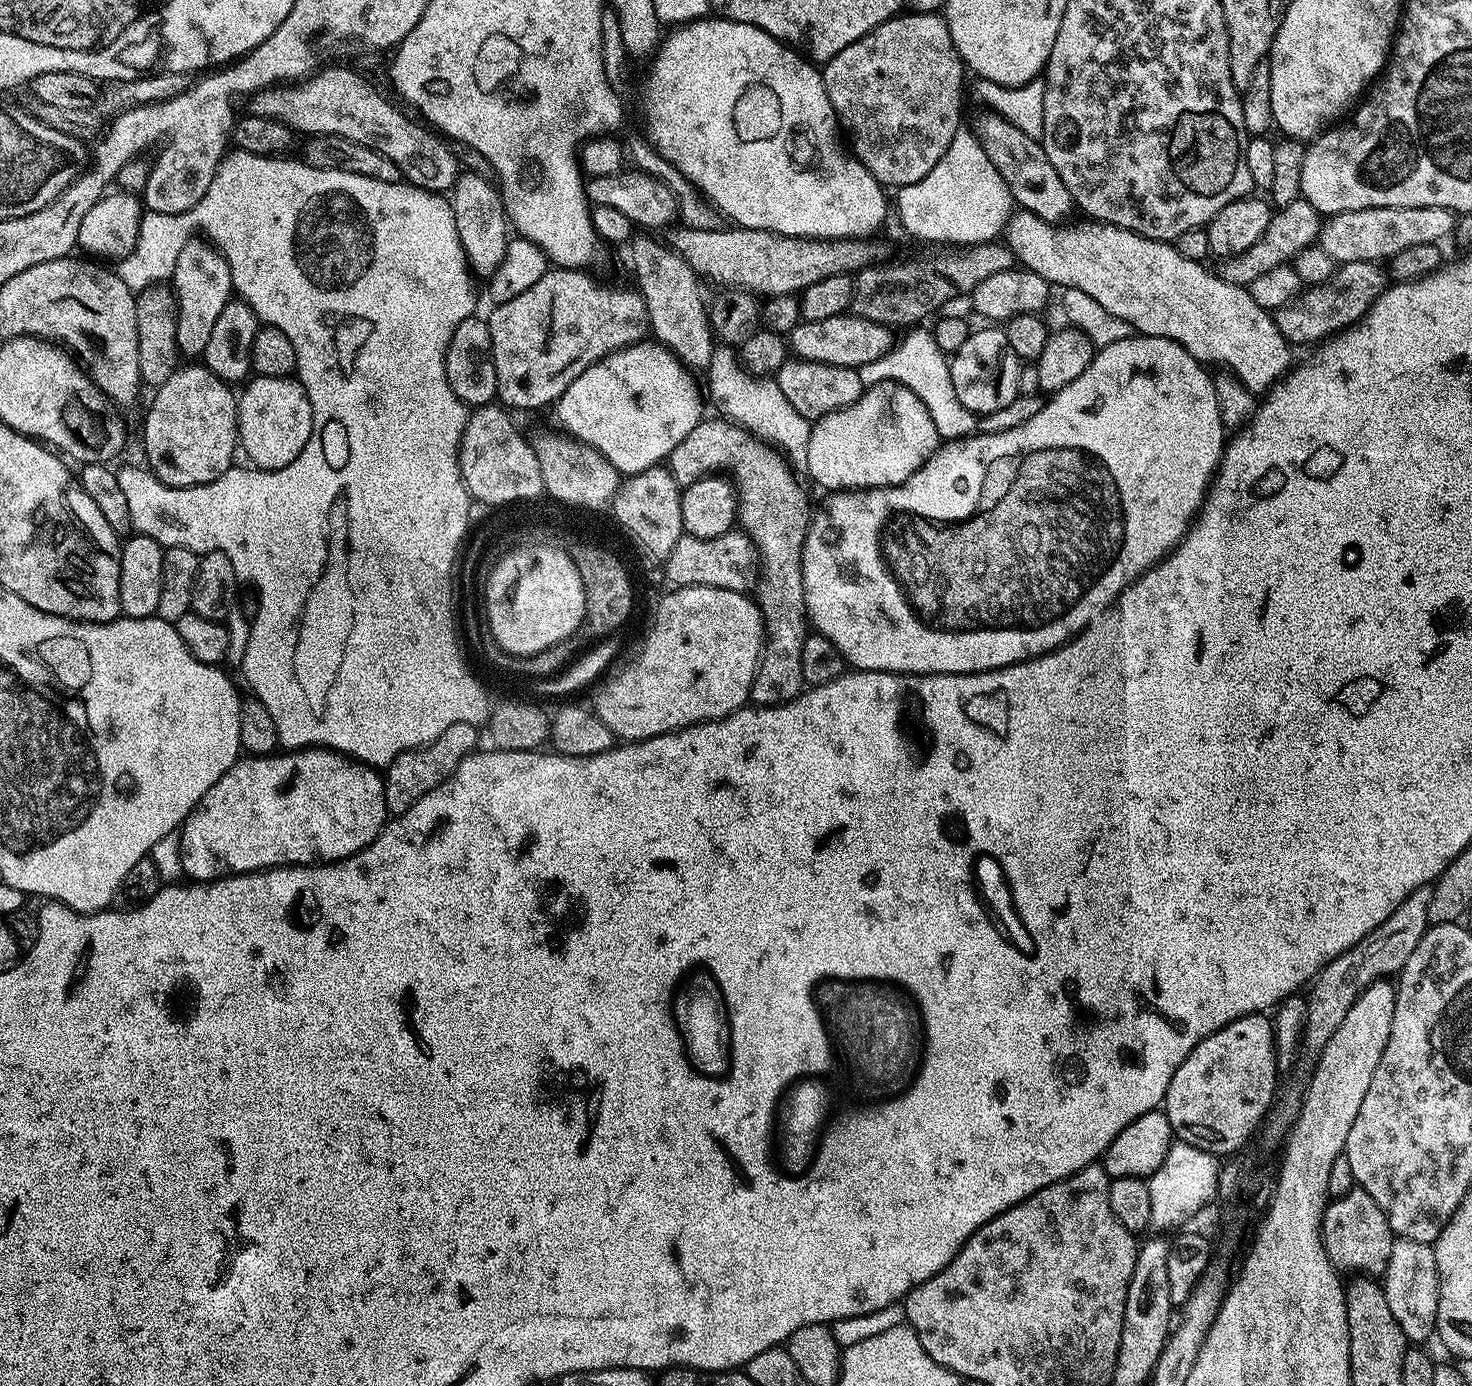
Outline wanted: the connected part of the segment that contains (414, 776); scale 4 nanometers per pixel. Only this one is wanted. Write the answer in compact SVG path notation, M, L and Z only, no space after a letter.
M454 722L447 730L442 730L434 742L424 744L421 748L412 748L409 752L400 752L398 758L394 758L386 765L384 777L384 793L386 794L386 806L392 816L401 816L422 794L430 794L434 786L438 786L443 780L449 780L454 770L463 760L477 751L480 740L477 725L470 722Z

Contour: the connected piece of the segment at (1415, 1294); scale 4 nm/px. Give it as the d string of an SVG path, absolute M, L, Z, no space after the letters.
M1393 1239L1390 1262L1382 1277L1382 1287L1398 1326L1402 1326L1404 1337L1416 1346L1423 1345L1423 1340L1428 1340L1431 1336L1433 1339L1440 1297L1440 1275L1436 1265L1435 1247L1413 1240Z

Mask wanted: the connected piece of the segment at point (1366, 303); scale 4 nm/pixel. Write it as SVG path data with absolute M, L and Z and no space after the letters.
M1346 262L1337 267L1327 284L1305 287L1299 298L1274 314L1282 338L1286 338L1292 346L1315 345L1343 329L1361 323L1370 306L1374 306L1376 299L1389 287L1389 273L1380 268L1383 267L1376 262Z

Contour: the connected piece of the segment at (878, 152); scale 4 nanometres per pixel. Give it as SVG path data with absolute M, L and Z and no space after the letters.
M914 11L904 15L897 14L870 30L870 34L858 38L858 42L850 42L846 50L838 50L822 68L826 98L830 98L830 106L852 155L874 174L878 183L892 190L926 178L938 166L938 158L946 154L950 142L954 142L954 134L962 126L960 107L964 104L966 77L964 63L943 15Z

